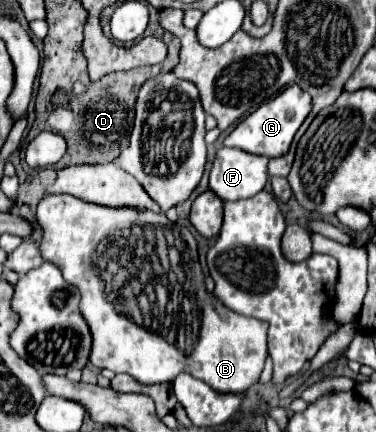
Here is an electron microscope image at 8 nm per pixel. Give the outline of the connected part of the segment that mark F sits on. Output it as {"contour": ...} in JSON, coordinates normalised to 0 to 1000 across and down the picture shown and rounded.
{"contour":[[[585,343],[559,394],[559,440],[596,468],[622,468],[686,449],[713,421],[713,366],[644,352],[633,343]]]}

